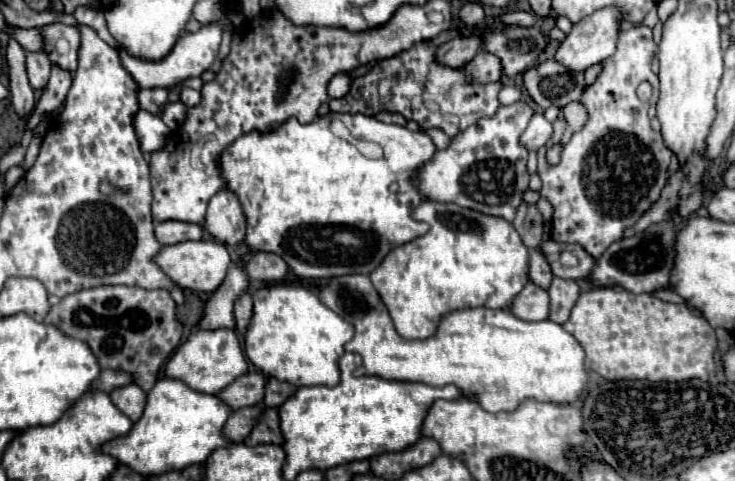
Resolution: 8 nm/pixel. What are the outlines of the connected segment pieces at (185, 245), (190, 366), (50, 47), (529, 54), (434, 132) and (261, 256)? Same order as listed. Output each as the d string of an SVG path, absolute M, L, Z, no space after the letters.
M183 241L177 245L161 247L159 255L155 257L157 265L181 287L189 291L199 291L199 293L213 293L225 279L231 257L227 253L227 247L219 241Z
M217 329L217 331L193 331L185 343L171 355L165 367L165 375L173 379L181 379L195 391L219 393L227 385L231 385L237 377L249 371L249 363L245 359L243 347L233 329Z
M51 23L41 27L43 35L43 49L49 55L49 59L73 73L77 69L77 51L79 51L79 29L67 27L63 23Z
M487 19L483 39L485 51L501 59L507 77L525 73L547 47L547 37L539 27L505 27L493 19Z
M429 129L429 131L425 131L425 133L429 133L429 135L431 135L433 143L435 143L439 149L449 147L449 143L451 143L451 137L449 137L447 133L443 133L441 129Z
M257 251L247 263L247 275L257 283L275 283L289 275L289 265L279 255Z

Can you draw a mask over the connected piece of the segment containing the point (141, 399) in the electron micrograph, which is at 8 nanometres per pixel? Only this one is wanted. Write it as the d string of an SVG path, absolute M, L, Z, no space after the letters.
M131 383L129 387L119 387L117 391L113 391L111 401L135 423L143 415L147 393L141 387L137 387L135 383Z

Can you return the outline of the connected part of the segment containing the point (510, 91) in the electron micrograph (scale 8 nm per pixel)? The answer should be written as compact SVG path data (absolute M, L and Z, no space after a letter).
M507 85L507 87L501 91L501 95L499 95L499 101L501 101L503 105L511 105L511 103L515 103L515 101L519 101L519 99L521 99L521 89L515 87L515 85Z

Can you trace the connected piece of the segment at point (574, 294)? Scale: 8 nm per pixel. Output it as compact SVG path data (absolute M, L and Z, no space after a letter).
M555 277L549 287L549 295L551 295L549 319L563 325L569 319L569 313L579 297L579 285L577 285L577 281L567 281L567 279Z

